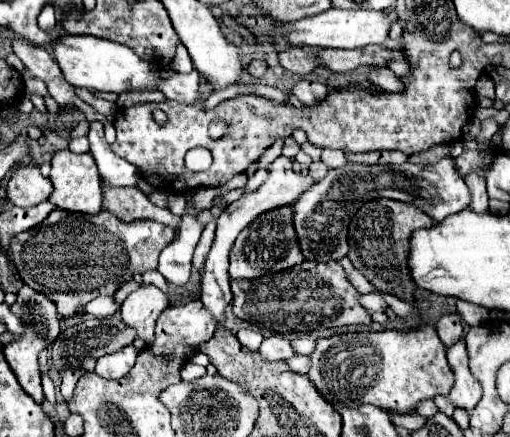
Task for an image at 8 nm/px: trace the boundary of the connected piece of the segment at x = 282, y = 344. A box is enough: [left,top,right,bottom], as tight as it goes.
[259,337,295,361]

